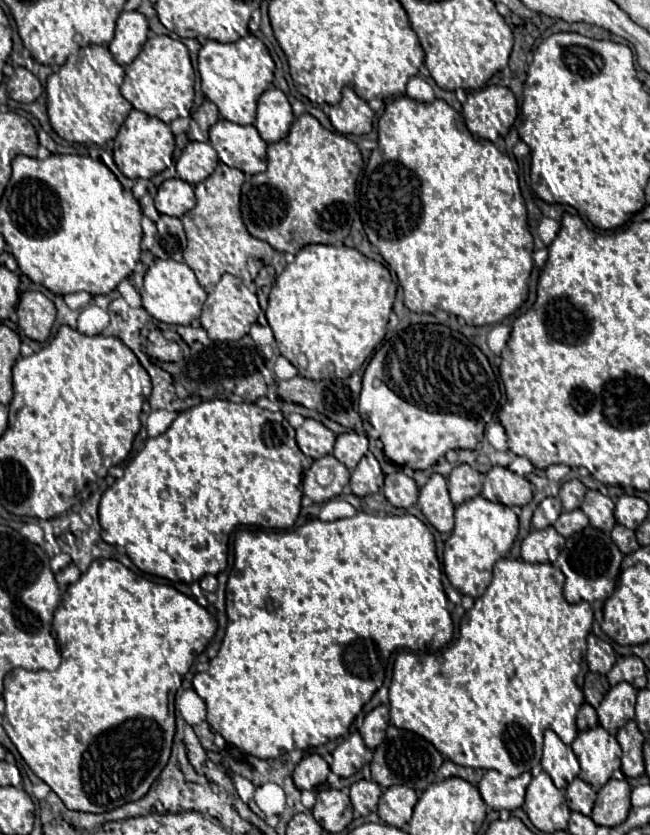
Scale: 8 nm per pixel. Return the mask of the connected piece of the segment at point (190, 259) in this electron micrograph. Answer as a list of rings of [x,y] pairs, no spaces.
[[[219,162],[215,172],[205,182],[195,186],[197,206],[181,218],[185,232],[187,232],[187,240],[189,240],[189,244],[183,252],[183,258],[185,258],[185,264],[195,272],[195,276],[203,288],[215,286],[223,274],[233,274],[240,278],[243,282],[243,288],[241,288],[243,298],[249,302],[249,306],[257,314],[257,322],[253,322],[253,324],[267,326],[265,313],[261,309],[252,287],[254,287],[254,279],[262,266],[271,264],[275,250],[267,242],[253,238],[241,220],[239,194],[241,194],[241,184],[244,181],[245,175],[241,170],[229,168],[223,162]]]

